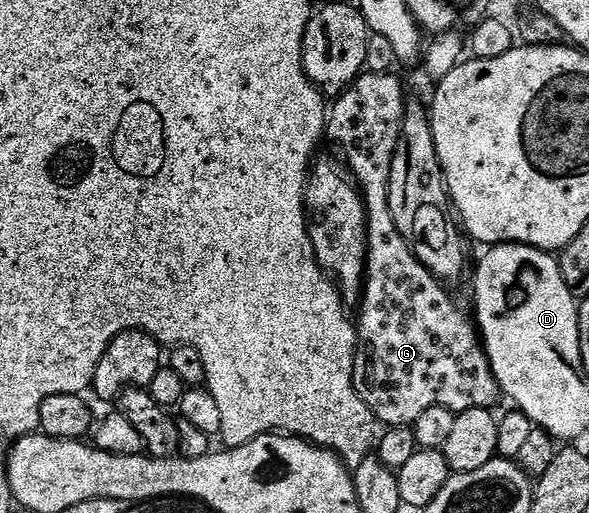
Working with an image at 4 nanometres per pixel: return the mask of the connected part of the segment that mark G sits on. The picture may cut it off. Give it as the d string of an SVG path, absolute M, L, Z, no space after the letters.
M369 71L363 72L358 80L345 90L337 98L338 101L333 102L332 108L328 113L326 123L326 137L329 140L334 140L338 144L340 152L346 156L346 161L350 164L350 169L354 172L353 180L356 182L358 189L361 192L362 199L366 205L367 217L367 257L366 257L366 272L365 281L363 283L362 299L360 308L356 313L356 332L358 334L358 352L354 355L354 386L360 395L360 399L364 399L368 403L368 407L374 412L374 416L379 422L386 427L410 427L413 426L416 419L420 419L420 415L424 415L424 411L428 411L428 407L444 407L451 409L456 415L464 411L472 411L473 409L489 409L495 408L494 404L498 400L503 400L504 394L496 375L490 366L490 360L486 354L485 348L480 340L480 334L471 310L466 309L462 305L458 305L458 301L449 293L447 286L438 278L433 277L429 271L414 257L410 246L407 245L404 235L400 235L400 231L396 227L396 223L392 219L392 211L388 203L388 191L390 190L390 168L392 167L392 155L396 151L397 141L401 137L402 120L405 117L405 107L407 98L402 97L402 85L397 81L397 76L394 73L372 73Z

